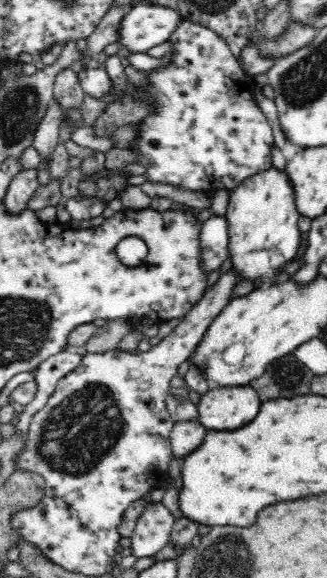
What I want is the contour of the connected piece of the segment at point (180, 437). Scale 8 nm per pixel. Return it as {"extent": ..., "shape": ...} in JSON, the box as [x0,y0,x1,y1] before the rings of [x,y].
{"extent":[170,422,207,462],"shape":[[[176,422],[170,434],[172,455],[182,462],[203,444],[207,429],[199,422]]]}

